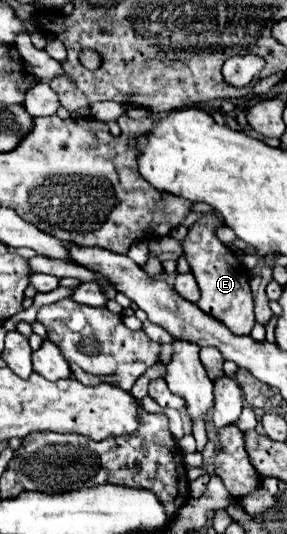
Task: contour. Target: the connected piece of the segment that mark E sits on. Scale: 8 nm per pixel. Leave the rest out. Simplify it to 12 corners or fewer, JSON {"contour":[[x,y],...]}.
{"contour":[[207,212],[183,240],[205,314],[233,334],[255,326],[249,270]]}

